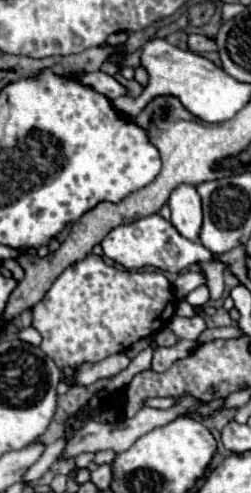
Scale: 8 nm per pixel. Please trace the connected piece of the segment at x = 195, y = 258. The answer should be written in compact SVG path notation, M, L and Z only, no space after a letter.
M159 213L137 219L135 223L127 223L127 225L119 225L117 229L113 229L101 243L105 255L109 259L113 259L115 263L123 265L125 269L139 269L139 267L147 267L153 265L161 271L171 271L171 273L179 273L183 269L187 269L193 263L205 263L213 259L213 253L209 249L205 249L199 243L193 243L185 237L181 237L177 233L177 229L165 221Z

